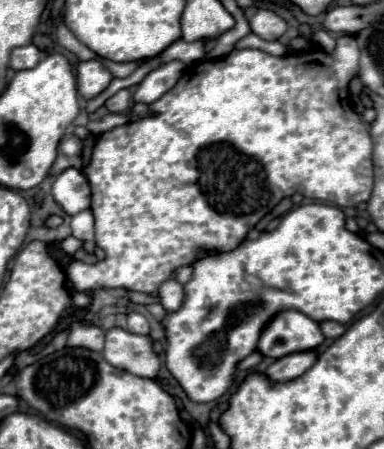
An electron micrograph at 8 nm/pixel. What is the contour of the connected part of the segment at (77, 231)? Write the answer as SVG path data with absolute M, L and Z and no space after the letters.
M90 209L78 213L72 217L72 235L82 241L82 251L94 253L96 243L94 243L94 217Z

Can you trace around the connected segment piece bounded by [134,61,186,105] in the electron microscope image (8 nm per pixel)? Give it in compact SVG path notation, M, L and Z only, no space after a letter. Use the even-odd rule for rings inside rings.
M170 61L170 63L162 63L160 67L156 67L154 71L150 71L144 81L138 85L136 93L134 93L134 101L140 103L154 103L156 99L160 99L168 89L172 89L178 79L182 77L182 71L186 69L186 65L182 61Z

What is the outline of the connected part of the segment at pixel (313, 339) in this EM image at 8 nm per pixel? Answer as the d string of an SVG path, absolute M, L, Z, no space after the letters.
M286 309L274 315L270 323L262 329L256 351L264 357L284 357L296 351L316 349L324 341L324 335L316 321L302 315L300 311Z

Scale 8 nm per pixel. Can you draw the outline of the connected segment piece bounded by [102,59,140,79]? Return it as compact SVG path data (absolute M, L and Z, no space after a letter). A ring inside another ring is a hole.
M102 59L102 63L110 69L112 77L118 77L118 79L128 77L140 65L138 61L132 61L132 63L114 63L114 61L108 61L108 59Z

